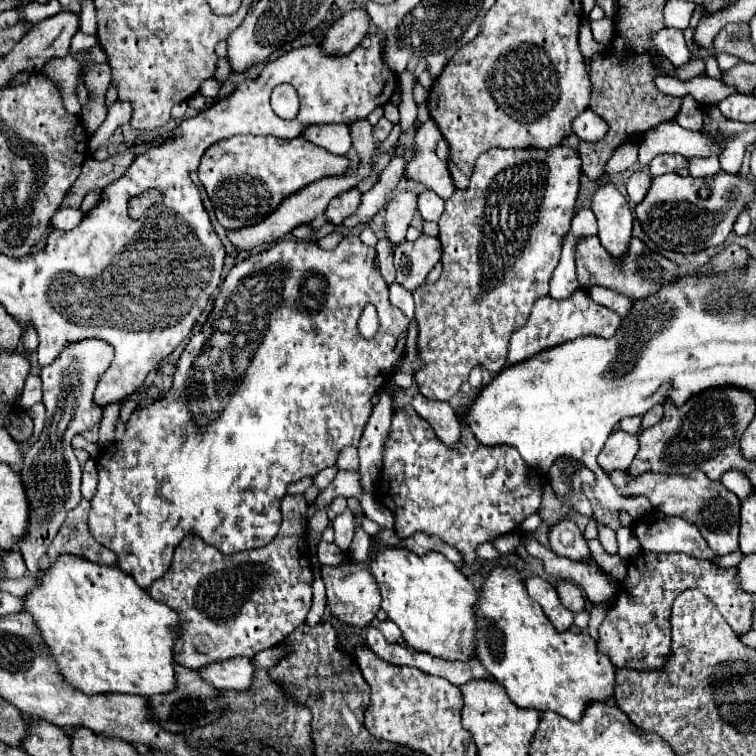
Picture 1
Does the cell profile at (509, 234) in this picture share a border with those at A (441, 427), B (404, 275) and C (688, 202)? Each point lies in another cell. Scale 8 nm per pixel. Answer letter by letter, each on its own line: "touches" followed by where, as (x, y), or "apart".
A: touches (432, 398)
B: touches (441, 247)
C: apart

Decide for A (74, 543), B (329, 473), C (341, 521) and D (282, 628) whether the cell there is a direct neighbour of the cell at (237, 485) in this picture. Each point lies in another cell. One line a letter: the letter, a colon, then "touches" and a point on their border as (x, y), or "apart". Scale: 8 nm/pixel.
A: touches (94, 536)
B: touches (323, 469)
C: apart
D: touches (217, 547)

